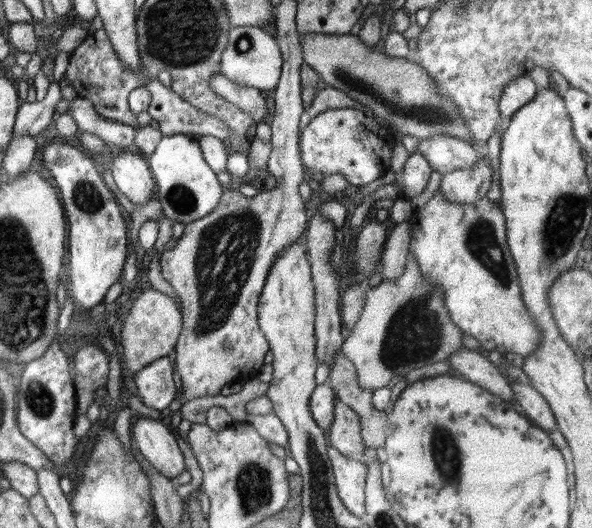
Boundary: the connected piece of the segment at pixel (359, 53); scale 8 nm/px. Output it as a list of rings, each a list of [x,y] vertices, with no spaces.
[[[303,33],[298,38],[303,60],[319,73],[322,86],[340,90],[348,94],[349,98],[368,106],[402,136],[411,135],[421,140],[443,134],[471,143],[469,128],[459,116],[455,104],[449,98],[439,96],[435,82],[419,64],[375,51],[363,44],[357,35]]]

